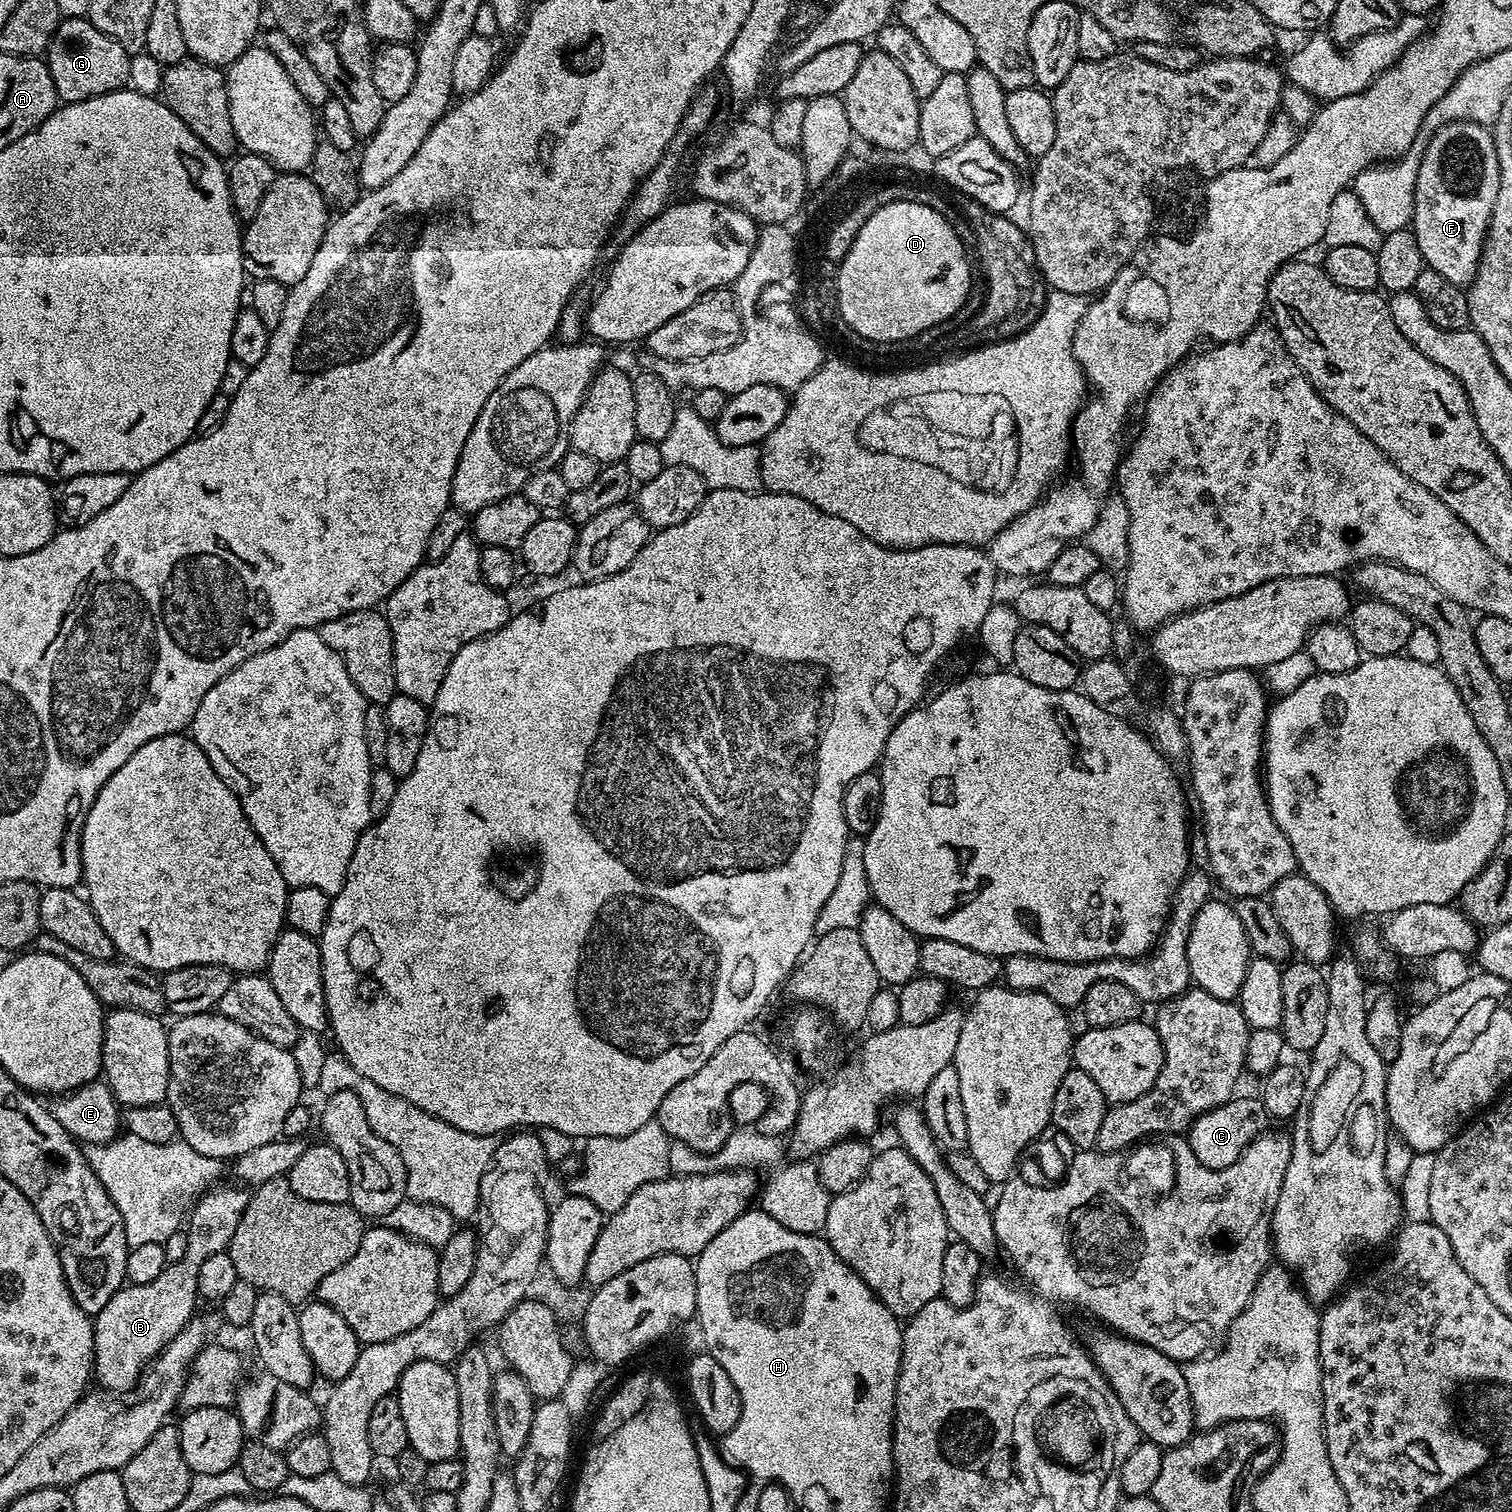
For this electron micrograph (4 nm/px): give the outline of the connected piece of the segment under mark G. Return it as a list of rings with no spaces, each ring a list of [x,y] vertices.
[[[83,16],[61,19],[46,53],[50,78],[54,78],[54,90],[57,97],[66,104],[121,91],[127,85],[131,61],[132,56],[121,44],[102,34],[98,26]]]

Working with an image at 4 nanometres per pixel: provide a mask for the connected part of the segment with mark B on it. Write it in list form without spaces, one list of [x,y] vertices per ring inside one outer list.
[[[213,1187],[195,1201],[186,1220],[186,1254],[182,1254],[178,1262],[164,1268],[154,1282],[119,1288],[114,1298],[95,1313],[92,1325],[96,1355],[94,1376],[97,1381],[100,1379],[101,1389],[120,1394],[124,1392],[123,1388],[135,1388],[152,1361],[197,1315],[198,1266],[213,1254],[227,1252],[234,1230],[238,1230],[238,1222],[242,1222],[242,1214],[248,1205],[249,1189],[235,1187]]]

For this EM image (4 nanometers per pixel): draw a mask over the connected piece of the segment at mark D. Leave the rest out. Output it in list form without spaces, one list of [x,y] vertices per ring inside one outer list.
[[[897,198],[897,200],[889,199],[877,212],[870,214],[870,218],[862,226],[862,230],[858,230],[858,238],[854,238],[854,246],[850,246],[846,258],[839,261],[836,273],[839,314],[848,324],[849,329],[864,339],[879,341],[908,340],[912,336],[918,336],[923,334],[923,332],[930,331],[936,324],[940,324],[944,320],[951,319],[960,308],[964,307],[972,284],[971,266],[968,264],[961,237],[961,233],[952,229],[950,222],[937,210],[932,209],[930,205],[919,204],[913,200],[905,200],[903,198]]]

